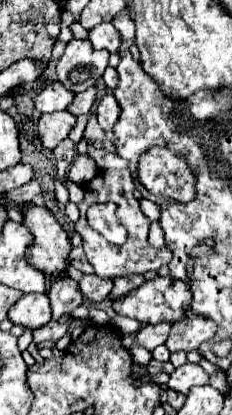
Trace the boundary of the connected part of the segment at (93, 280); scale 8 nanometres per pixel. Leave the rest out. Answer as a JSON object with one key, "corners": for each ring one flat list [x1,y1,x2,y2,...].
{"corners":[[83,275,83,279,79,281,79,287,83,291,83,297,91,303,101,303,103,299,107,299,107,295,113,289,113,281,105,281,99,279,97,275]]}

